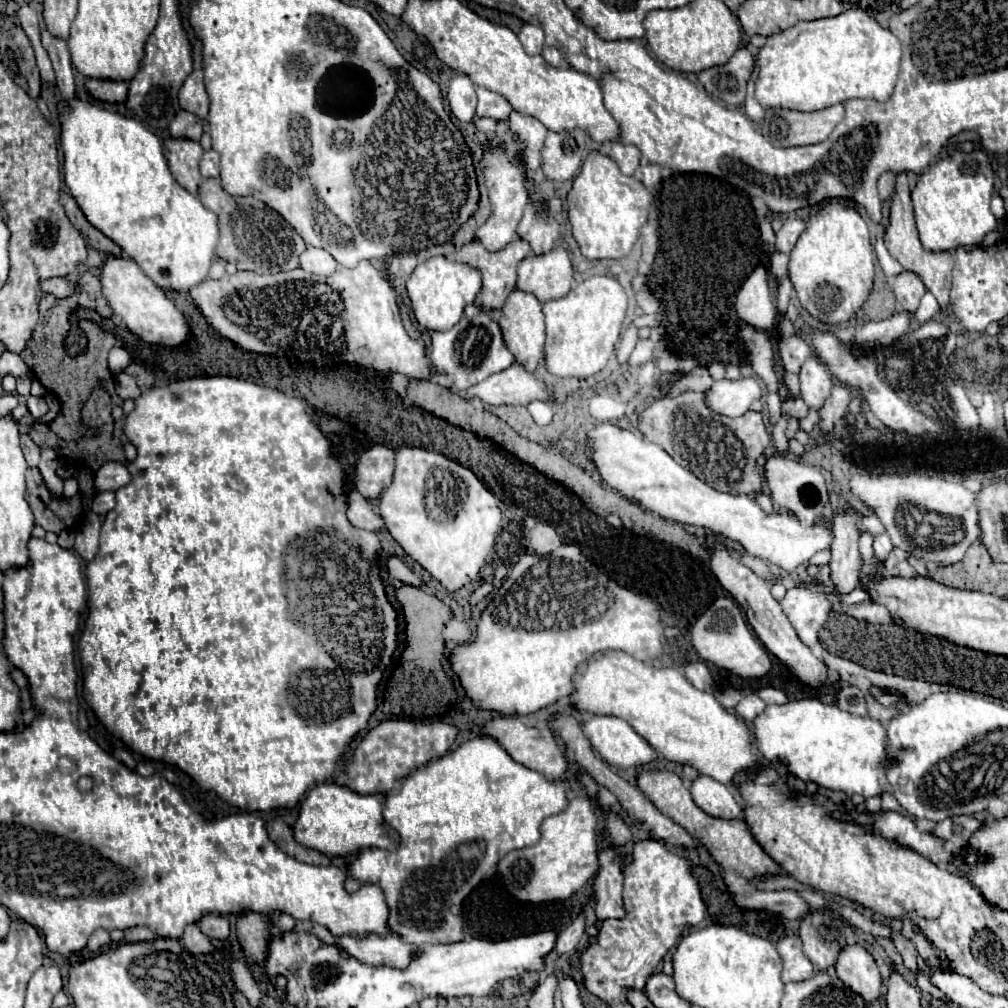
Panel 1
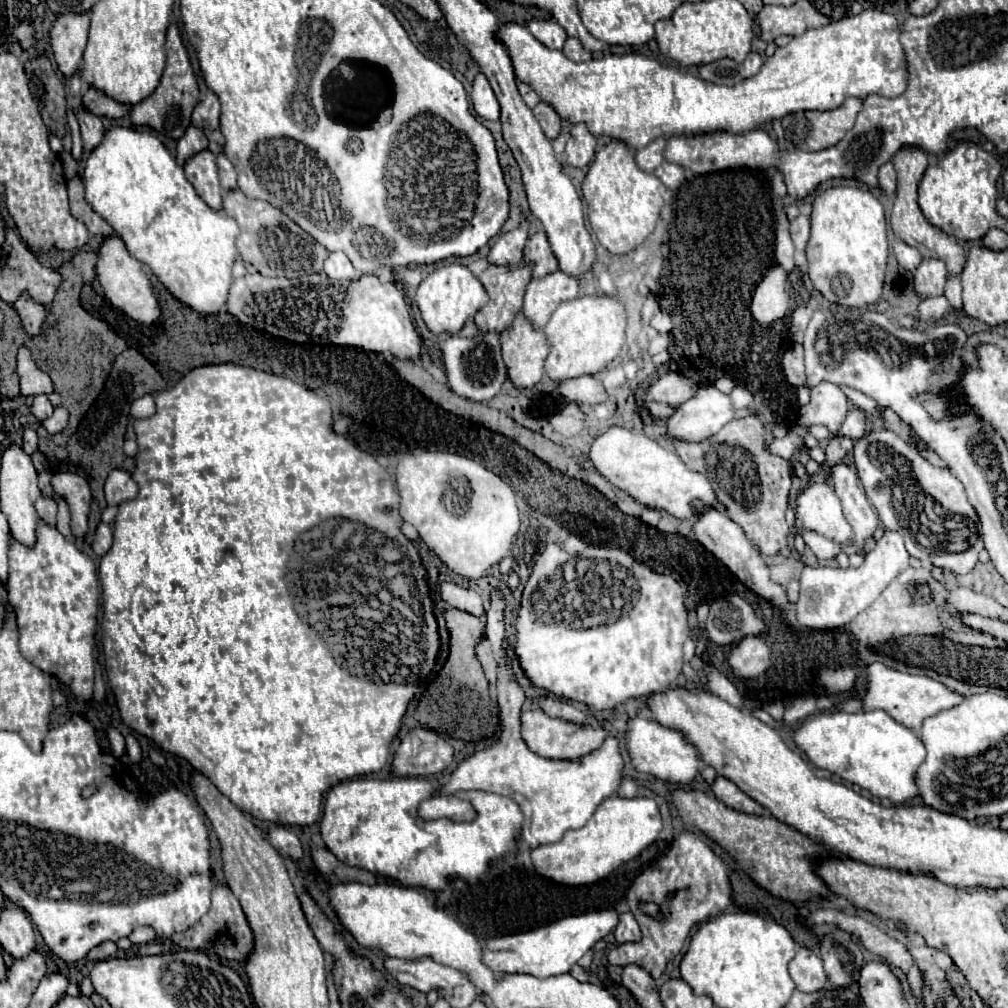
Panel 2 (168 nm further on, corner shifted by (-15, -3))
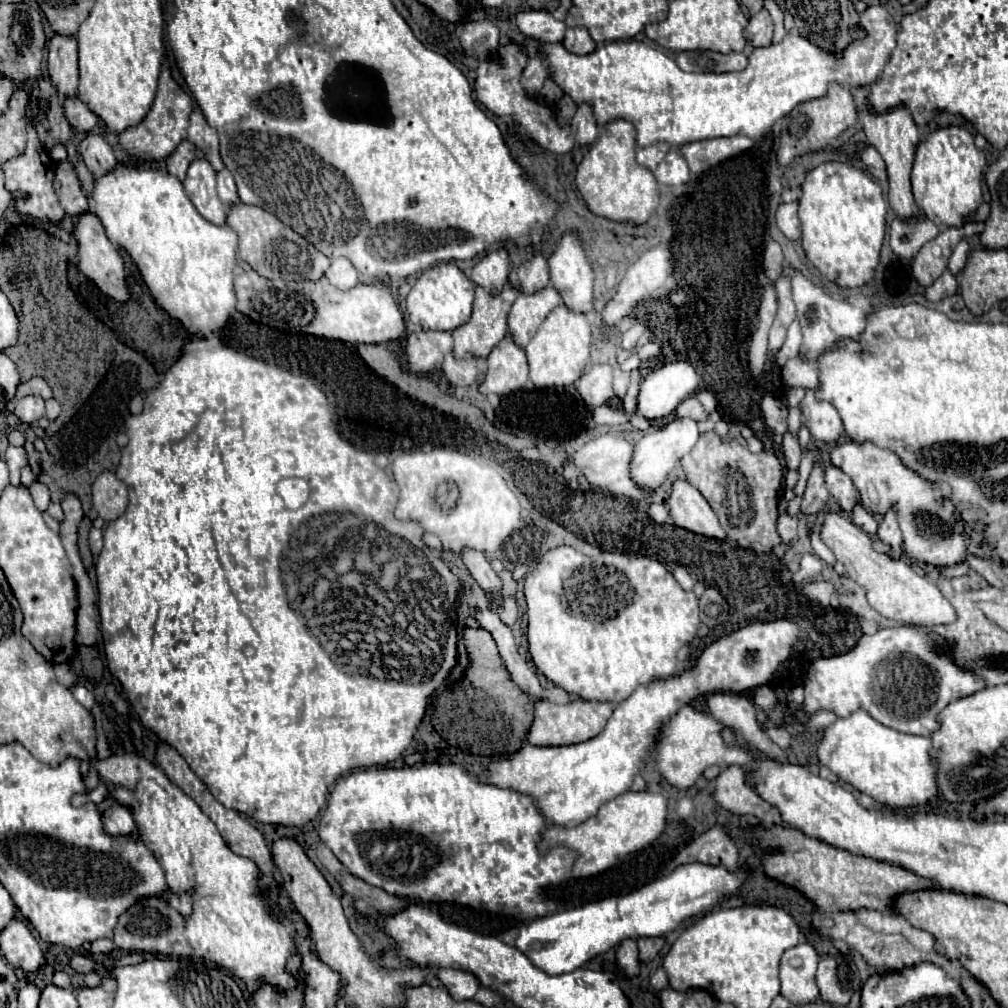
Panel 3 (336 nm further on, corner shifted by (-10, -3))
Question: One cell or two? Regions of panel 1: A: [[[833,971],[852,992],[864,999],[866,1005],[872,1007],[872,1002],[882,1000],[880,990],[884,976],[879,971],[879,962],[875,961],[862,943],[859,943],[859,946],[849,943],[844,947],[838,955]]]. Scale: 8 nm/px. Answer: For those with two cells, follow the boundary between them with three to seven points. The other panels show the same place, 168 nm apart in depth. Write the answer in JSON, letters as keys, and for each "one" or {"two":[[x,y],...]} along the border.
{"A":"one"}

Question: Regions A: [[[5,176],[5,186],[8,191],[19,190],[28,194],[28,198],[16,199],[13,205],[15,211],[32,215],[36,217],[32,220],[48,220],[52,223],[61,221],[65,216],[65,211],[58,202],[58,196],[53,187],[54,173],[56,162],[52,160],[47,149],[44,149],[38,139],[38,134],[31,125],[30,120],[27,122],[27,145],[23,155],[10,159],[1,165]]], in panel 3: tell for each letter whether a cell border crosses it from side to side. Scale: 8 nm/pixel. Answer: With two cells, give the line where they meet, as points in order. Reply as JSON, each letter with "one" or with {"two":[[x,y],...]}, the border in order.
{"A":"one"}

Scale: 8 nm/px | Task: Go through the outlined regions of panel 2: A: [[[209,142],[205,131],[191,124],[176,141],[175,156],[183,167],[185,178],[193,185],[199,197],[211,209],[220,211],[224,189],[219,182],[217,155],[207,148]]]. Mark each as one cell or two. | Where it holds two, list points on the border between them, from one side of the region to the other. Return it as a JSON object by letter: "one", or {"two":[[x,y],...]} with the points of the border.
{"A":{"two":[[207,149],[195,152],[183,165]]}}

